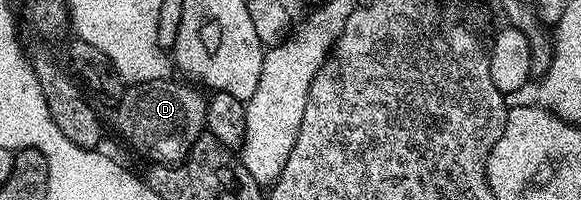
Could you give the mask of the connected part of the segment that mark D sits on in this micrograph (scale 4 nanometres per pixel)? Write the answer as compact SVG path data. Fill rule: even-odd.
M160 81L157 83L137 83L124 90L122 99L117 104L115 119L119 122L119 131L155 165L174 165L182 163L191 146L204 134L207 125L207 99L199 96L191 87L182 87L176 81Z

